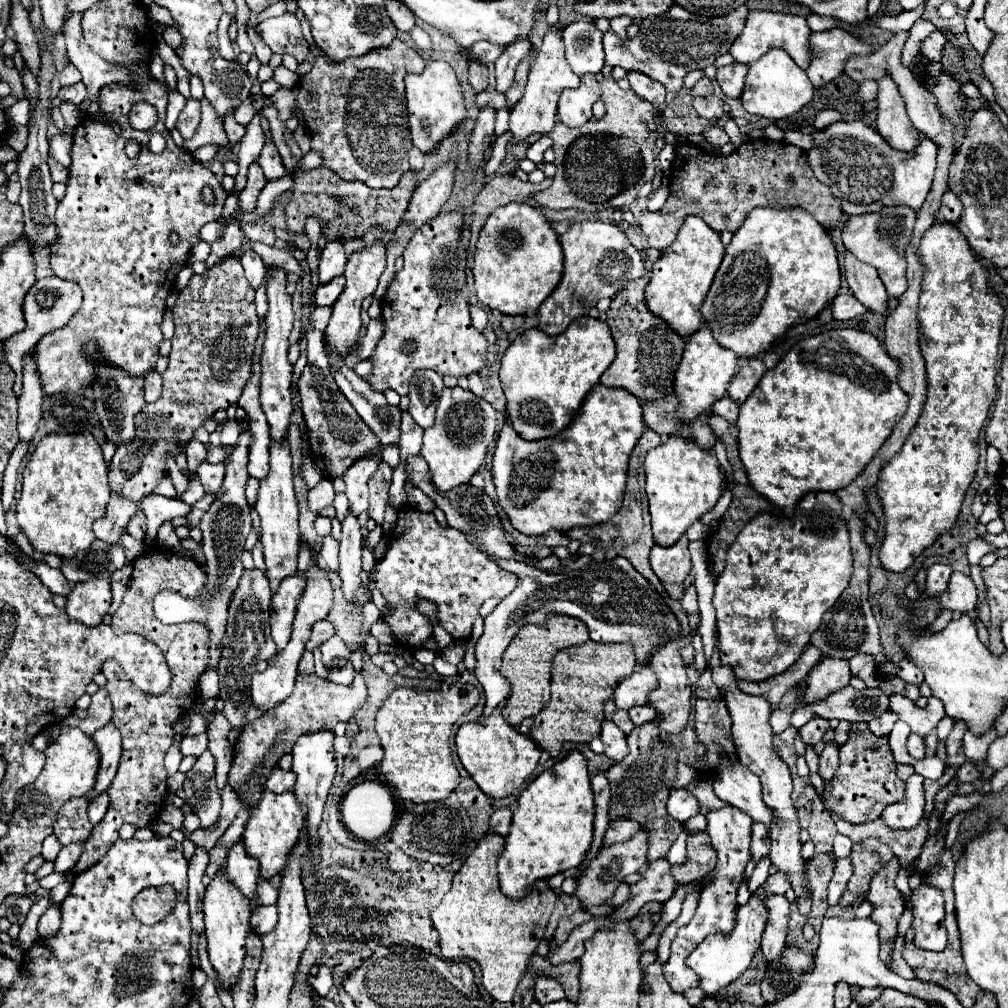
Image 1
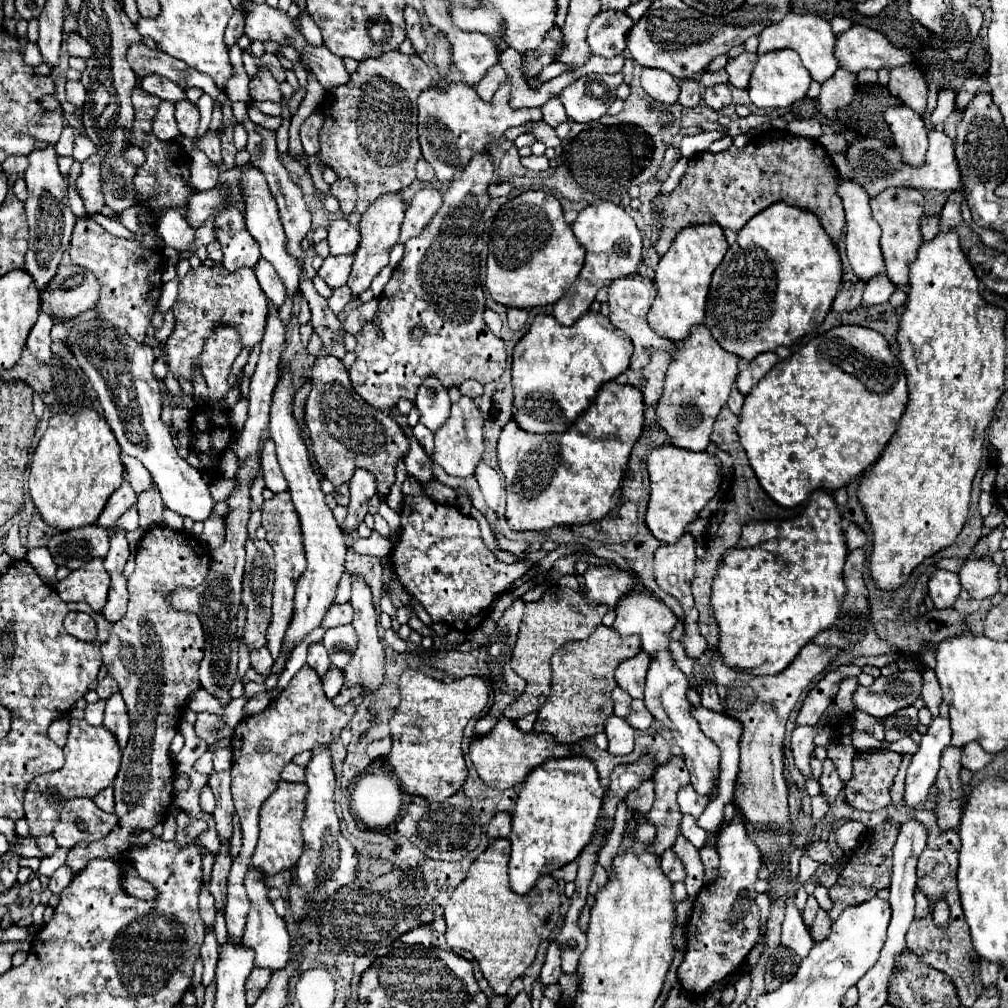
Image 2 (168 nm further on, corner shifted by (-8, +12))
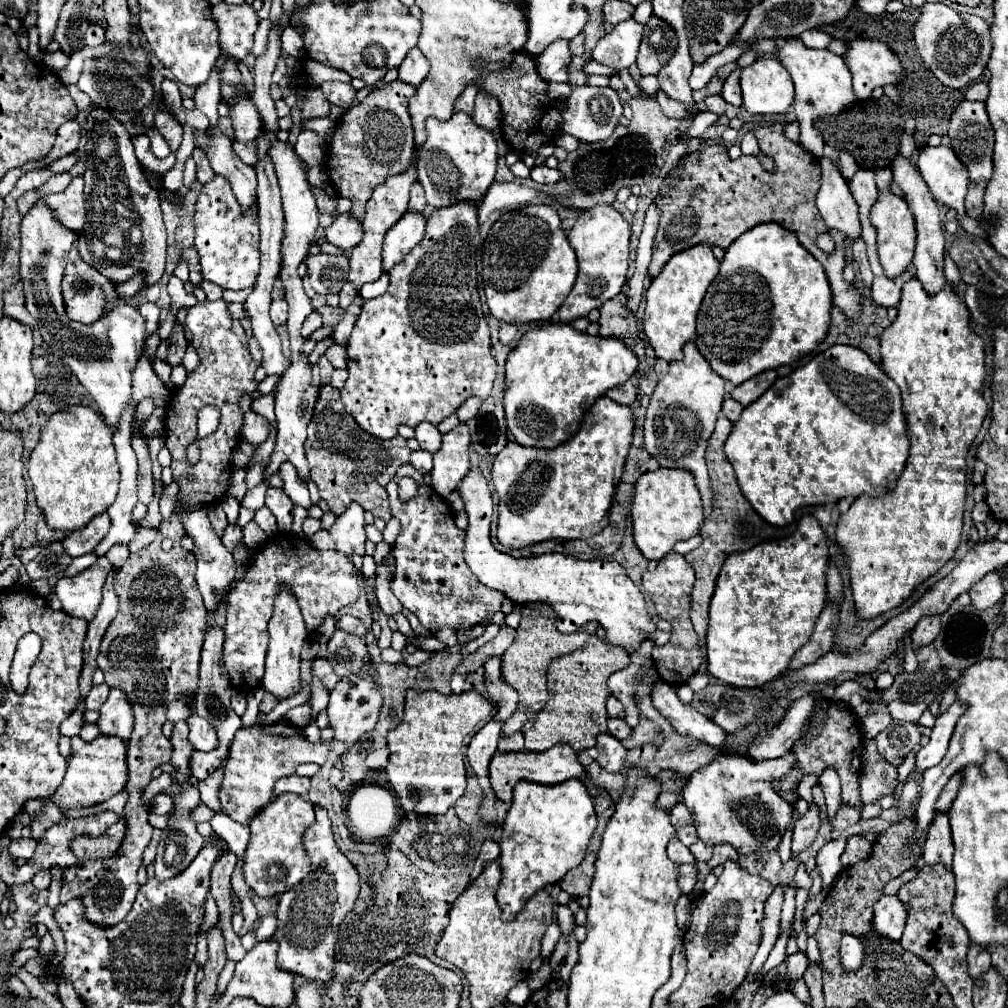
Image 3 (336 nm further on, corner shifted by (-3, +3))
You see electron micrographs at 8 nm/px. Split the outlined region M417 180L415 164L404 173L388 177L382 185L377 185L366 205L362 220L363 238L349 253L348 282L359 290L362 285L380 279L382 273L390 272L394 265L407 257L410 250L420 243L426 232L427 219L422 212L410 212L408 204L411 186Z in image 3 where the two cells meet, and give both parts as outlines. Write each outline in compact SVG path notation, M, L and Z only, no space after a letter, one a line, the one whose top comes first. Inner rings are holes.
M415 164L404 170L404 173L388 177L382 185L377 185L366 205L366 214L362 220L363 238L349 253L348 282L359 290L362 285L380 279L383 270L382 252L385 235L408 210L411 186L417 180Z
M422 212L404 213L399 221L385 235L382 263L384 272L390 272L394 265L407 257L410 250L420 243L426 232L427 219Z

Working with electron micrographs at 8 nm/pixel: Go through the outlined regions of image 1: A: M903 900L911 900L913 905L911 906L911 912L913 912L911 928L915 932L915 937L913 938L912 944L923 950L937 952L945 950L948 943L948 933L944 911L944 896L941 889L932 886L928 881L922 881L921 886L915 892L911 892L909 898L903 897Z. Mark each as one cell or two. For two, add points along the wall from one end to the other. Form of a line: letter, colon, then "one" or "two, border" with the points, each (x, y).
A: one

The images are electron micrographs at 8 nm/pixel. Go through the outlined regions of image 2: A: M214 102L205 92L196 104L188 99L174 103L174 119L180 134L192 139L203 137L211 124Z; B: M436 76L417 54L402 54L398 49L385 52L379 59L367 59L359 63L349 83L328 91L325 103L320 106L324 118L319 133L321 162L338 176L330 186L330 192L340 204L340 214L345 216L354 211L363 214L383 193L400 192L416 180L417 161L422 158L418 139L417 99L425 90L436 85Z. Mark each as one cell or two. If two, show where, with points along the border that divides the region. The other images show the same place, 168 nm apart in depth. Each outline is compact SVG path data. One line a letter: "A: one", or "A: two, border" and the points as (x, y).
A: two, border (196, 104), (199, 111), (196, 136)
B: two, border (339, 179), (348, 178), (353, 183), (356, 196), (354, 201), (355, 210)

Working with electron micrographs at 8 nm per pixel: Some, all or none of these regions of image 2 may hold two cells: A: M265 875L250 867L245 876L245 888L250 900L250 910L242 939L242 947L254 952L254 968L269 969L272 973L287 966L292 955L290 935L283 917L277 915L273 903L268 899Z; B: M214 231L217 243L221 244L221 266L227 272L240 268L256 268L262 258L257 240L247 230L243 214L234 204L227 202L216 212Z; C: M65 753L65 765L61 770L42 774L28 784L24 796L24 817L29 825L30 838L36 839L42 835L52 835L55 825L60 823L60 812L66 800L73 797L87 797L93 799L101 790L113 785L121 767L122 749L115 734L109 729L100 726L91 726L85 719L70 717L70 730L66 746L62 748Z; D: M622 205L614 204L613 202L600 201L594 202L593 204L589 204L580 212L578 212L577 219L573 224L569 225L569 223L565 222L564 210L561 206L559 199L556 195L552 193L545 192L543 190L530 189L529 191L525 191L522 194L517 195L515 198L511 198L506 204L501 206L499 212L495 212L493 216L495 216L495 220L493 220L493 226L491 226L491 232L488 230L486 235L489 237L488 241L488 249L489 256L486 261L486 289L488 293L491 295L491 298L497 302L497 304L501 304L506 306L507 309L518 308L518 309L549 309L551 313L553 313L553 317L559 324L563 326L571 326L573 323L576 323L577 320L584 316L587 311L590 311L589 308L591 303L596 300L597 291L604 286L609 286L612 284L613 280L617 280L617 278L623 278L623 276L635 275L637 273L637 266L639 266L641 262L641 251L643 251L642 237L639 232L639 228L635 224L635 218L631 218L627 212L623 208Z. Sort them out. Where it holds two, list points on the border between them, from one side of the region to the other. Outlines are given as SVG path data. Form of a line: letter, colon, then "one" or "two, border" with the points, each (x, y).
A: one
B: one
C: one
D: two, border (571, 225), (574, 236), (584, 250), (582, 268), (572, 284), (550, 308)

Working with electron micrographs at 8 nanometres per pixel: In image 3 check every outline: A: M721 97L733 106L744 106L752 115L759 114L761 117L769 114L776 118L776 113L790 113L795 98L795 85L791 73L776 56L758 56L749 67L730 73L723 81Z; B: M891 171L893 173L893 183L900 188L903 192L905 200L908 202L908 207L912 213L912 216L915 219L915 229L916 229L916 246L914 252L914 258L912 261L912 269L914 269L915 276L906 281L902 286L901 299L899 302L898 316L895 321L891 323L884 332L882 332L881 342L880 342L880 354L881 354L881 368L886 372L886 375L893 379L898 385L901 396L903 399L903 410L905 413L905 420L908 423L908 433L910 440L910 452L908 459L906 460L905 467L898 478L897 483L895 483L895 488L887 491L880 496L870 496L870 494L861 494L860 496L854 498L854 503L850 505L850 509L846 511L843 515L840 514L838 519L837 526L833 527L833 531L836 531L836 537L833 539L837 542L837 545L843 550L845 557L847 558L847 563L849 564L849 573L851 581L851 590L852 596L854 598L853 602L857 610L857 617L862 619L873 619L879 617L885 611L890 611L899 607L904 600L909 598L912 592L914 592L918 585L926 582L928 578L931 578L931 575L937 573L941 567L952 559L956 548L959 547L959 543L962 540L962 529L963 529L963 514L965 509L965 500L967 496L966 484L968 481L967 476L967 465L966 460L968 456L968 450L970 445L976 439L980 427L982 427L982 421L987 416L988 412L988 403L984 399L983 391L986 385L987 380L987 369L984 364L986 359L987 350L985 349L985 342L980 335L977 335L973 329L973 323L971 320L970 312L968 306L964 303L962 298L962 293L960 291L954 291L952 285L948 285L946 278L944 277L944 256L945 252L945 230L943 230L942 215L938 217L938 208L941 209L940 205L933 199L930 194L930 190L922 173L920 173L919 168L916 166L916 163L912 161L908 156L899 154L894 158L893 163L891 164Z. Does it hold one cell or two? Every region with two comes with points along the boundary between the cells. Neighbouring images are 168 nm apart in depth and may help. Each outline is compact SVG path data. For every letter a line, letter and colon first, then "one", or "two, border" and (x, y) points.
A: two, border (741, 69), (739, 85), (742, 105)
B: two, border (915, 276), (920, 284), (930, 293), (938, 292), (946, 282)

